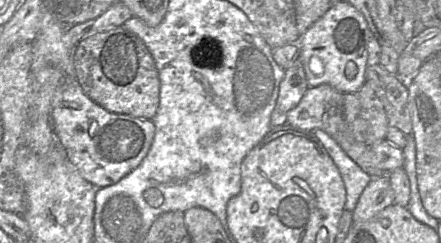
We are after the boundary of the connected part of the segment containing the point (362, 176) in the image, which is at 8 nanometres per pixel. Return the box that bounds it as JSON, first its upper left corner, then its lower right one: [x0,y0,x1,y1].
[313,130,372,212]

